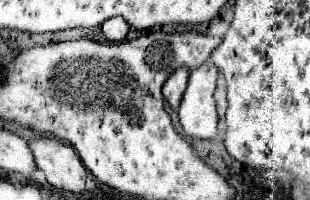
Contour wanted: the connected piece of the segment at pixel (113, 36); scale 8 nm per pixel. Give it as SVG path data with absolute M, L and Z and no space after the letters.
M111 17L109 21L105 21L101 25L101 31L103 35L113 41L113 43L119 43L127 37L127 31L129 31L129 25L123 21L123 17Z

